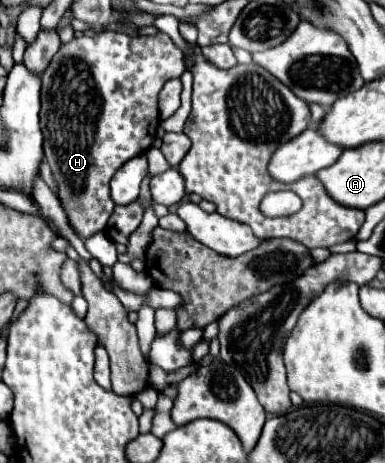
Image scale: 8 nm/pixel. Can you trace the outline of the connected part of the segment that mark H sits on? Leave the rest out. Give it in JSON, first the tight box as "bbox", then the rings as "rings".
{"bbox":[40,30,184,240],"rings":[[[112,30],[98,36],[84,34],[74,38],[70,44],[62,44],[58,54],[52,58],[42,76],[40,126],[44,134],[44,158],[52,168],[58,198],[68,216],[68,224],[82,240],[106,228],[106,222],[114,210],[108,182],[124,162],[144,154],[144,150],[152,146],[160,122],[158,94],[168,80],[180,78],[184,70],[182,50],[162,32],[142,38]]]}

